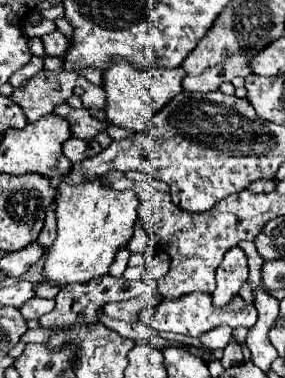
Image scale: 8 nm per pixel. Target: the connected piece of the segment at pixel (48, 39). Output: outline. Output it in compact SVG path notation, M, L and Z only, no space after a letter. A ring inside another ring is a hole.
M53 30L51 34L41 36L41 42L45 44L47 56L59 56L59 54L63 54L63 50L67 50L67 46L69 46L69 38L67 38L65 34L61 34L59 30Z

